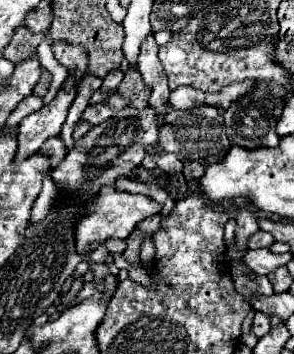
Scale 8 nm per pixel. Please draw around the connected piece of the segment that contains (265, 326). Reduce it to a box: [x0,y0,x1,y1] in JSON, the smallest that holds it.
[252,313,270,337]

